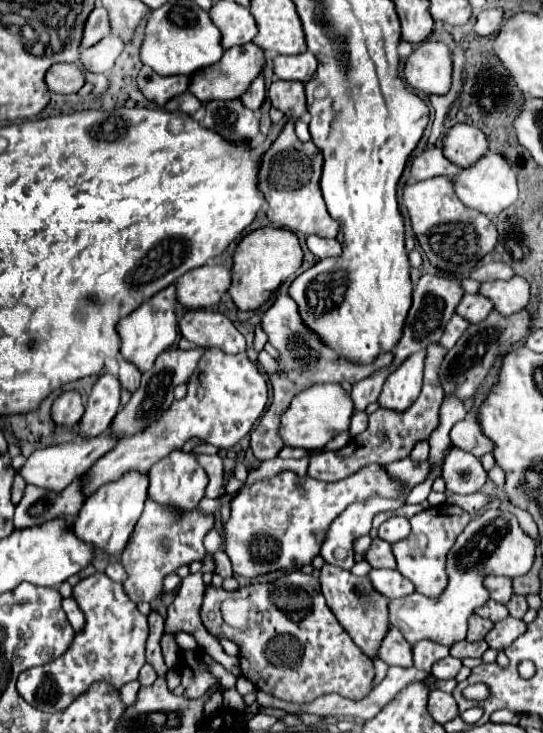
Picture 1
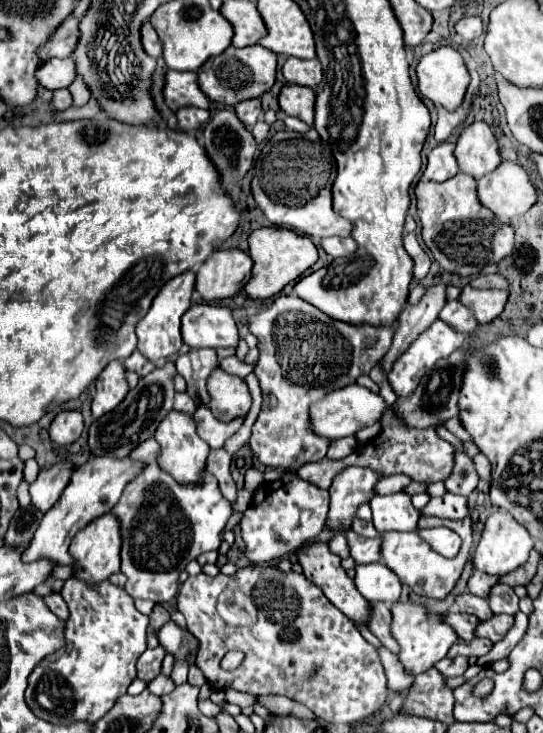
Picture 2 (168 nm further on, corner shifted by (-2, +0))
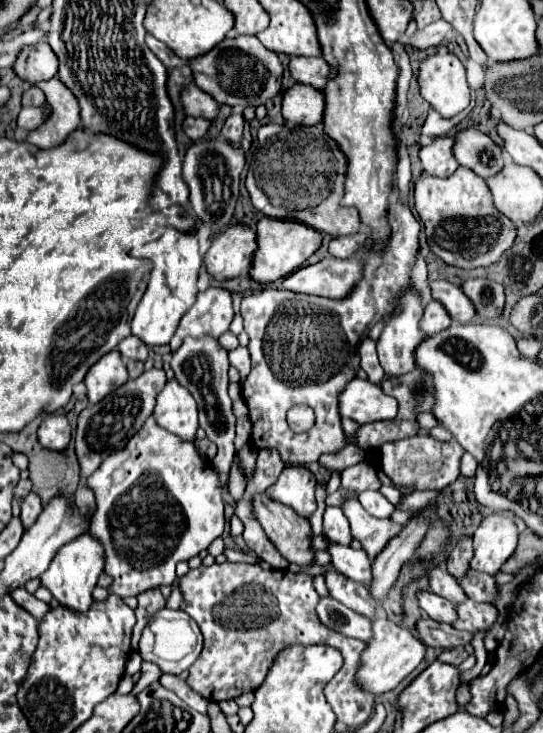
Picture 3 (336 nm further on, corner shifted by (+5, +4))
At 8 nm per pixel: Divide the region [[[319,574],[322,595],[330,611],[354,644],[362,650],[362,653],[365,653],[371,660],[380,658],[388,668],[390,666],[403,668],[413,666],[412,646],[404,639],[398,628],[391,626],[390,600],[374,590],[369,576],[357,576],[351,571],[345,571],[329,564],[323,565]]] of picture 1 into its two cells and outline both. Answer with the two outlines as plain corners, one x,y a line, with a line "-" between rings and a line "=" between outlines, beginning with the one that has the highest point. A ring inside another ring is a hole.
329,564
323,565
319,574
322,595
338,623
342,625
354,644
362,650
362,653
371,660
377,660
383,637
386,637
391,627
388,597
374,590
369,576
357,576
351,571
=
391,626
386,637
383,637
379,650
379,658
390,666
408,668
413,666
412,646
398,628

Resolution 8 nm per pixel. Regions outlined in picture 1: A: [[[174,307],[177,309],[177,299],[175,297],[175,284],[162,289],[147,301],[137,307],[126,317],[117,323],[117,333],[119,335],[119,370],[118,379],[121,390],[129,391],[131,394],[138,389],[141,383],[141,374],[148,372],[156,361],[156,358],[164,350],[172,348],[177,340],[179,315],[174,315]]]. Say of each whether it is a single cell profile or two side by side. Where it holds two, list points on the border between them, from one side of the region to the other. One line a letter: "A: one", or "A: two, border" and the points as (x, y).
A: two, border (119, 357), (123, 357), (131, 363), (140, 374)

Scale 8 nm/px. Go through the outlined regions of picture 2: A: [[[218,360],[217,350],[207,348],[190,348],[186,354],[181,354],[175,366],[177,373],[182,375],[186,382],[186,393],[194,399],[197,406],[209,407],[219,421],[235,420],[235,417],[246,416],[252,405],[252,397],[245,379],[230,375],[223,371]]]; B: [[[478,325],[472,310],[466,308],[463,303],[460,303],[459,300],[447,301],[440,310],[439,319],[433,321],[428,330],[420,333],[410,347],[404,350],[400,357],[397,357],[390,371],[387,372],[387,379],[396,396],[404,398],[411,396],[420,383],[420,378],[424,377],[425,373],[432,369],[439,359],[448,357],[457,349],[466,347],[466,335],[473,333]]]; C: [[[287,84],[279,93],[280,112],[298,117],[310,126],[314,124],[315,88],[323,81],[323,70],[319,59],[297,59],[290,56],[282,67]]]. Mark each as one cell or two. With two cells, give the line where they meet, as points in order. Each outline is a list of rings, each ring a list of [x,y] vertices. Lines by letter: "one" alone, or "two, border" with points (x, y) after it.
A: two, border (218, 367), (210, 374), (206, 382), (210, 398), (209, 406)
B: two, border (439, 319), (452, 328), (465, 335)
C: two, border (287, 83), (295, 83), (314, 89)

